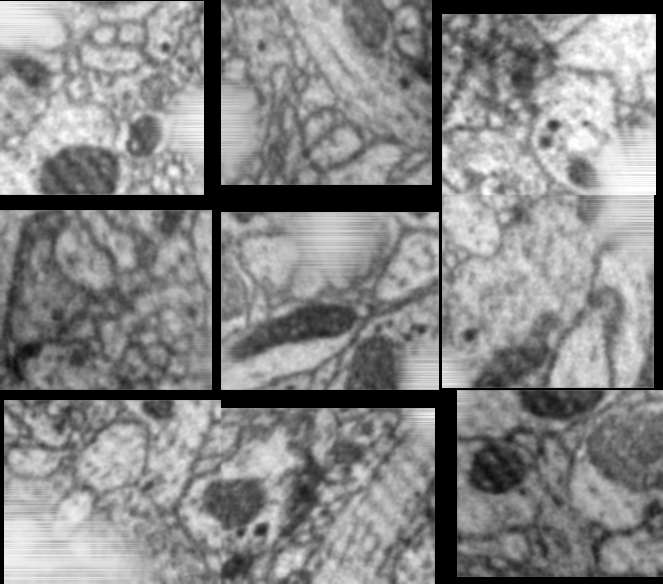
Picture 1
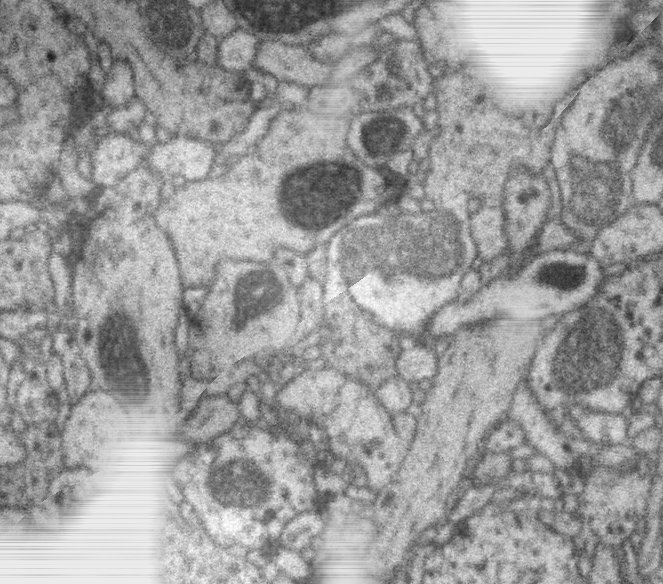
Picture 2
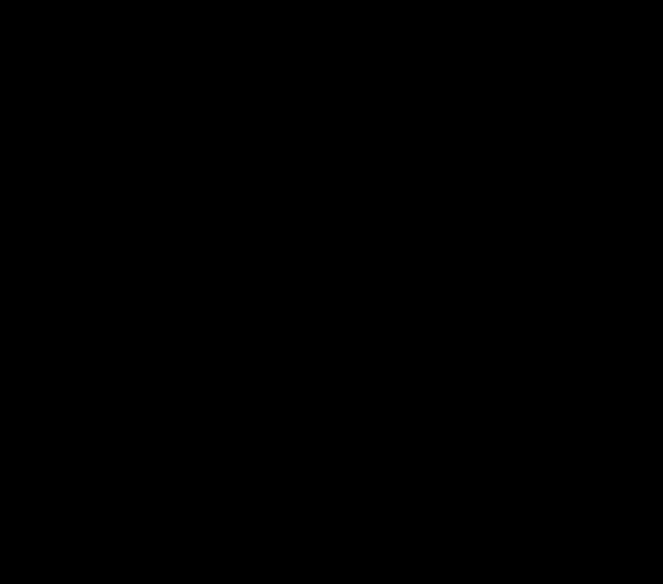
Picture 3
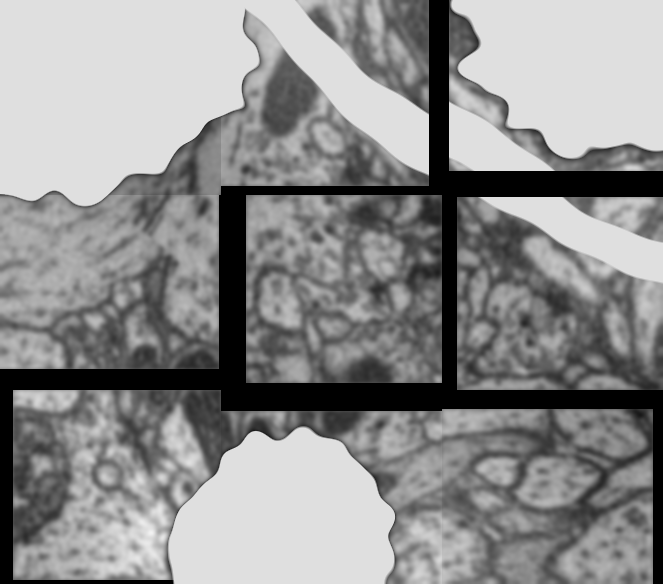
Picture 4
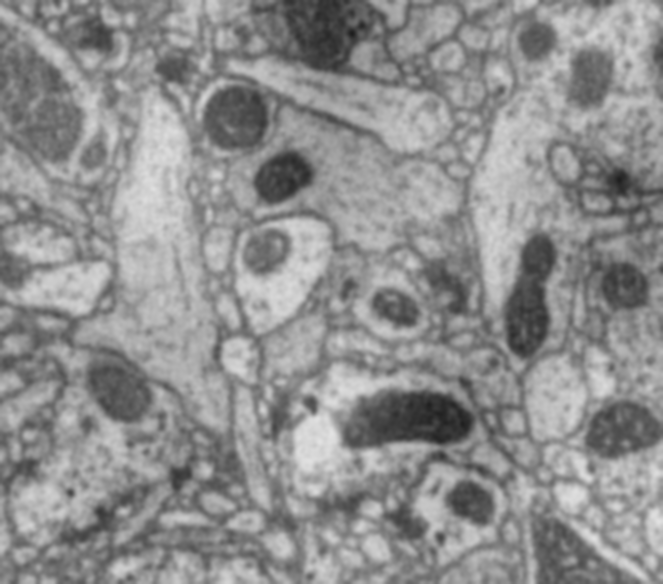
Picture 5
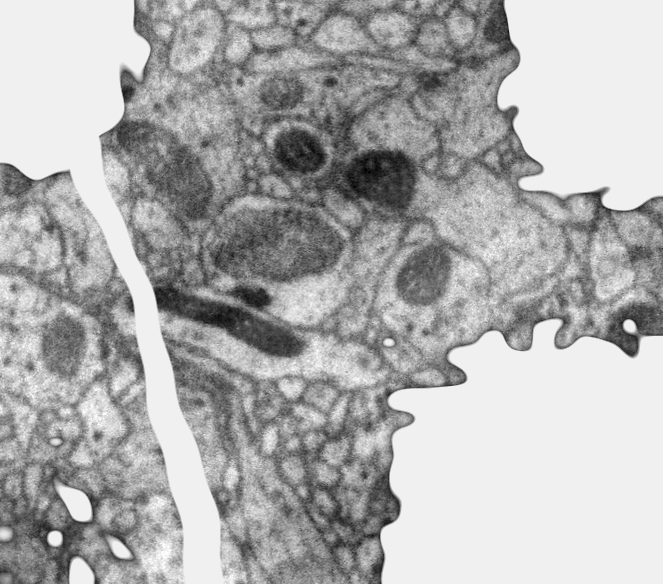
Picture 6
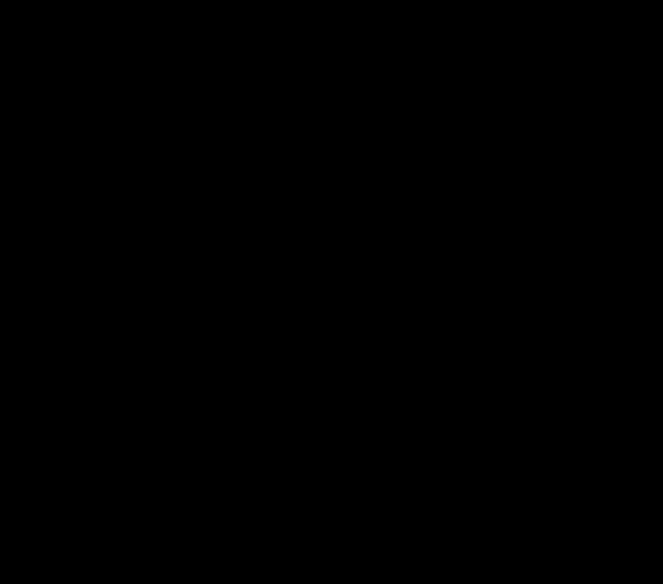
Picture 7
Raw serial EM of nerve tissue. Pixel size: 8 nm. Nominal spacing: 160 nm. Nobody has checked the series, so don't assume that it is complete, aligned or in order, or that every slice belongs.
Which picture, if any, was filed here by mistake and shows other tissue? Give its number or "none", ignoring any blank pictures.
4

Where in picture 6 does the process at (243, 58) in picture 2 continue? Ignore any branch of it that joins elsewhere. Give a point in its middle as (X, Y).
(393, 29)

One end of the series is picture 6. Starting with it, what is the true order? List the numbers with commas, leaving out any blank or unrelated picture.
6, 1, 2, 5

